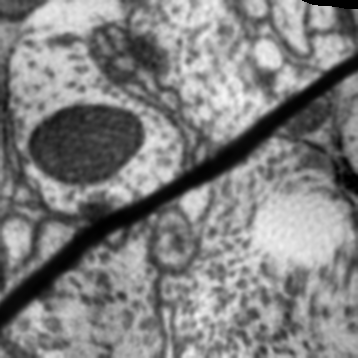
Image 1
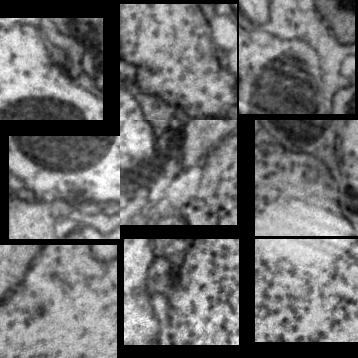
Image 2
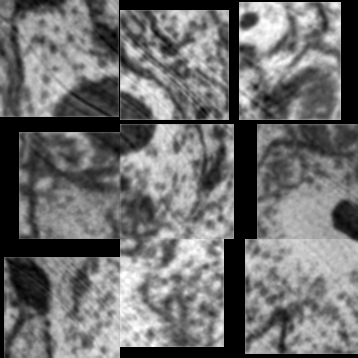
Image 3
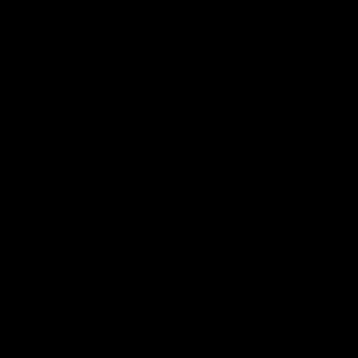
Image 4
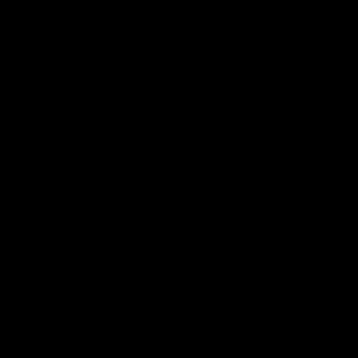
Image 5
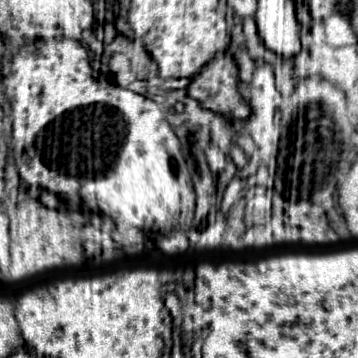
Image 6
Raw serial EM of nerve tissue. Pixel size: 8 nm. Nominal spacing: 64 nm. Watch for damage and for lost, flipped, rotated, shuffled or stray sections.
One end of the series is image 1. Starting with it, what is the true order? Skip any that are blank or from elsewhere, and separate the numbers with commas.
1, 2, 6, 3

